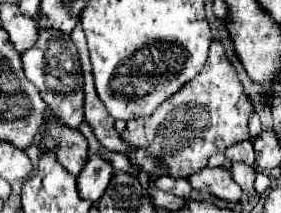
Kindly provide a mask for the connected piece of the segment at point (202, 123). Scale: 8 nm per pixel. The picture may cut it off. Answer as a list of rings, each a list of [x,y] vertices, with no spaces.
[[[212,41],[208,61],[202,67],[202,71],[186,83],[178,93],[174,93],[170,99],[166,99],[154,113],[152,117],[144,121],[128,121],[128,127],[120,133],[120,137],[128,143],[134,145],[138,151],[138,161],[130,161],[132,167],[138,167],[138,171],[146,171],[150,179],[158,179],[162,175],[168,177],[190,177],[192,173],[198,173],[200,169],[206,167],[208,159],[214,153],[224,153],[230,145],[242,143],[248,139],[248,119],[254,113],[252,103],[248,95],[244,95],[242,83],[238,81],[238,75],[234,67],[230,65],[228,57],[224,55],[224,47],[220,41]]]

